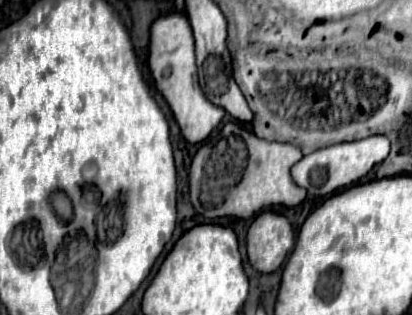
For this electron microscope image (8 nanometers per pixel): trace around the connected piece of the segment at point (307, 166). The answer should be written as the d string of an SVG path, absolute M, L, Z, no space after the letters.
M372 135L360 141L332 145L328 149L318 149L316 153L302 157L292 167L292 179L296 185L304 187L310 195L326 197L326 195L336 193L338 189L358 183L362 177L366 177L372 171L374 165L382 163L388 157L388 153L390 153L390 139L386 135Z

